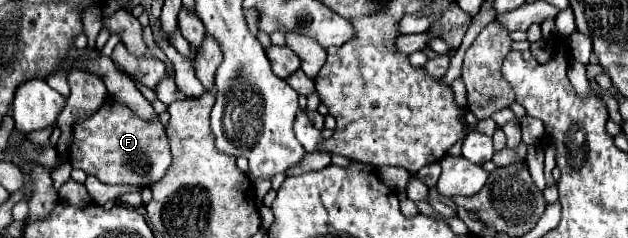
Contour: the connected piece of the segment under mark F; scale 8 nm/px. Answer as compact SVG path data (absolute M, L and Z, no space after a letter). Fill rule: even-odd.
M107 96L97 112L89 114L87 118L79 120L73 126L73 140L69 144L69 162L73 168L79 168L85 174L99 178L105 184L139 184L139 186L143 186L143 184L157 182L159 178L163 178L163 174L171 166L169 138L167 138L165 126L159 122L159 118L143 120L131 108L127 108L123 102L115 100L113 96Z

